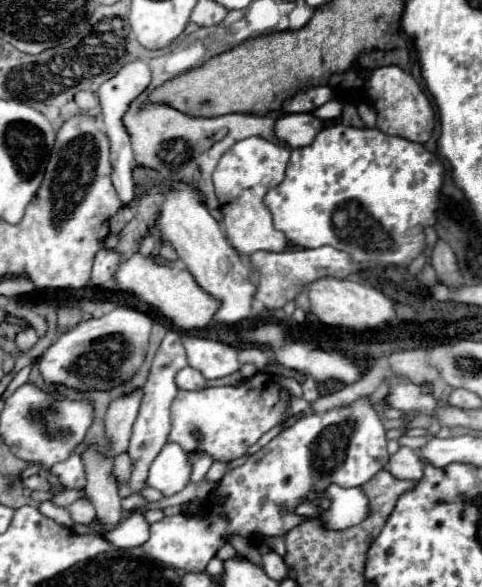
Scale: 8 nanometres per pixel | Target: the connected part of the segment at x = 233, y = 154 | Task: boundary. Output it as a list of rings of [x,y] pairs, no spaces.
[[[249,137],[235,143],[219,159],[219,165],[213,173],[213,183],[215,183],[215,193],[219,197],[219,203],[221,203],[219,207],[225,215],[223,227],[233,247],[245,257],[249,257],[255,251],[285,251],[287,247],[285,235],[273,227],[271,213],[263,205],[265,193],[273,185],[279,185],[283,181],[287,161],[289,161],[287,147],[275,145],[261,137]]]

